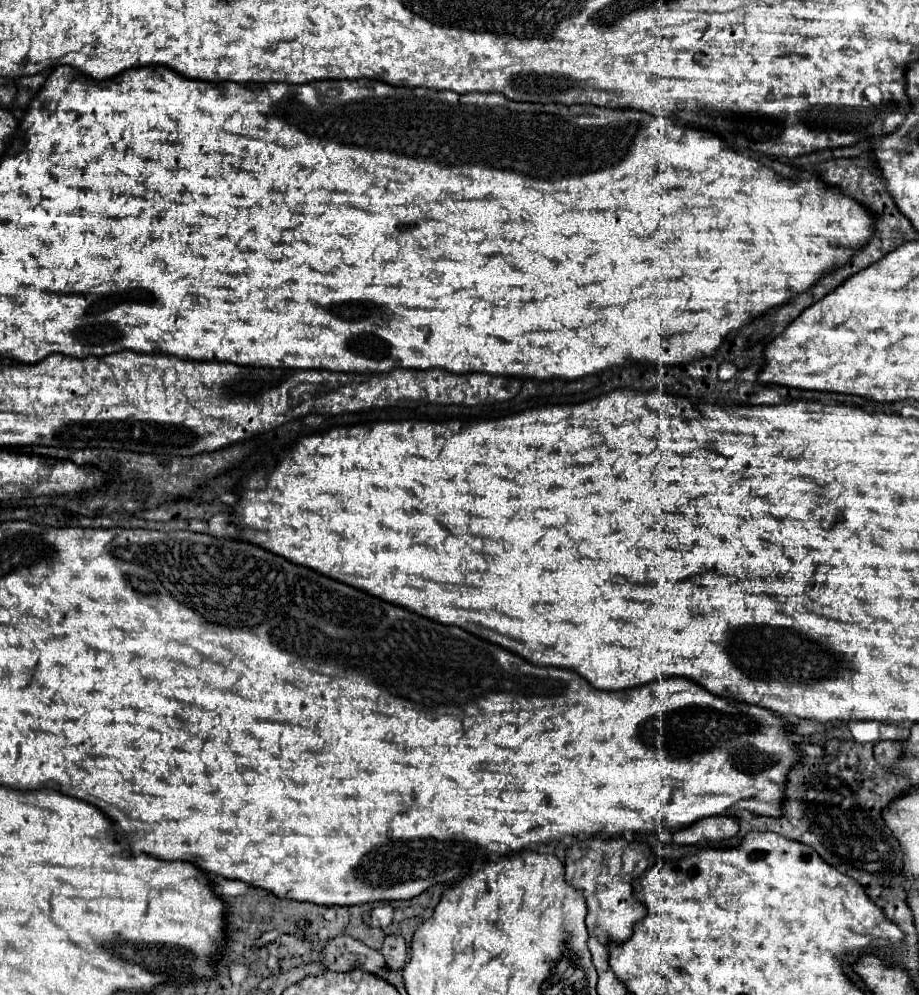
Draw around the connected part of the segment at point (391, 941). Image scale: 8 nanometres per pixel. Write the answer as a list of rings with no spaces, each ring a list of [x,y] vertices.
[[[389,934],[385,938],[385,944],[383,944],[381,952],[383,952],[385,962],[391,970],[401,970],[405,966],[405,962],[409,962],[407,944],[405,944],[403,936],[399,936],[399,934]]]

